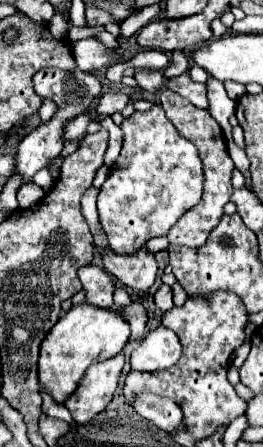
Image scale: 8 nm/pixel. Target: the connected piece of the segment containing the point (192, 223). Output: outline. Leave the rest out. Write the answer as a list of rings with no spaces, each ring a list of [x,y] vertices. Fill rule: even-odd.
[[[162,90],[160,92],[160,106],[164,108],[166,116],[172,120],[172,124],[176,126],[176,130],[190,140],[200,154],[202,160],[202,170],[204,170],[204,190],[202,190],[202,200],[190,208],[176,224],[174,228],[168,230],[166,238],[170,240],[170,244],[182,244],[182,246],[190,246],[190,248],[200,248],[206,244],[208,234],[212,232],[212,228],[220,222],[222,218],[222,208],[224,204],[230,200],[230,192],[232,192],[232,182],[230,182],[230,174],[234,170],[234,162],[230,160],[228,152],[226,152],[226,142],[220,134],[220,130],[212,130],[212,116],[208,110],[200,110],[194,104],[186,102],[182,96],[170,92],[170,90]]]

